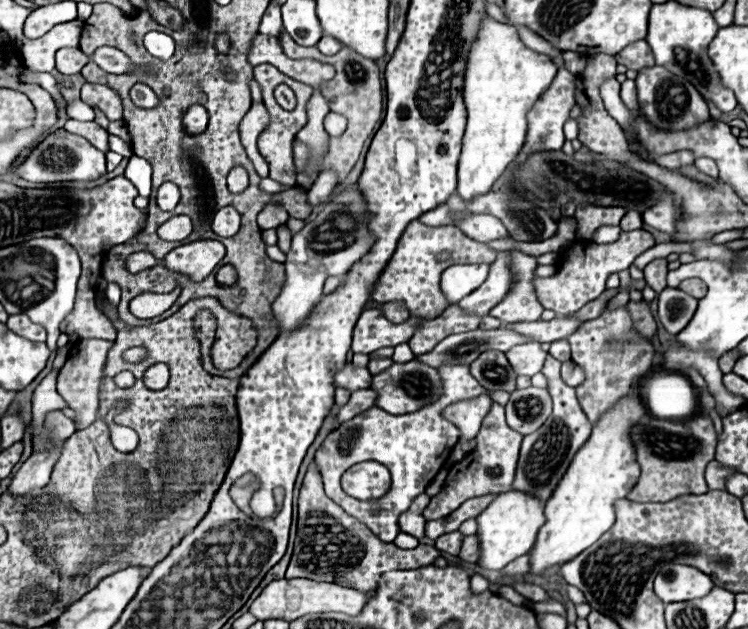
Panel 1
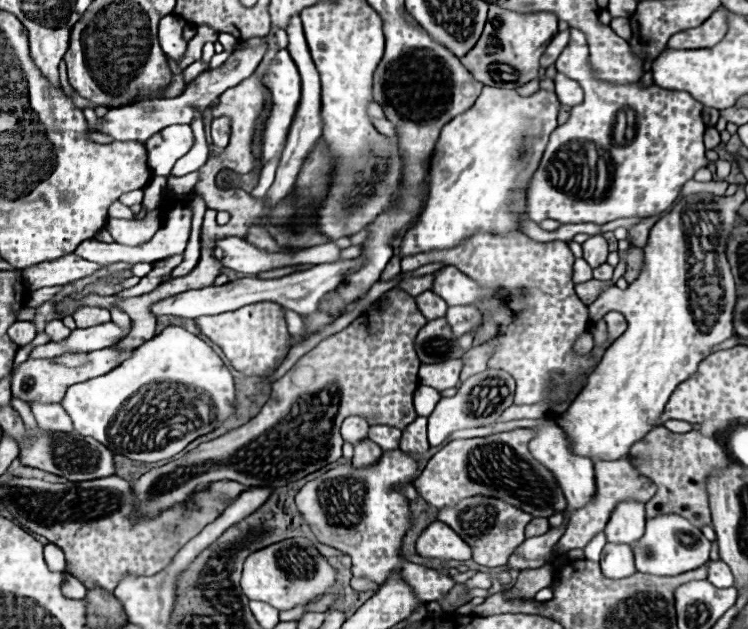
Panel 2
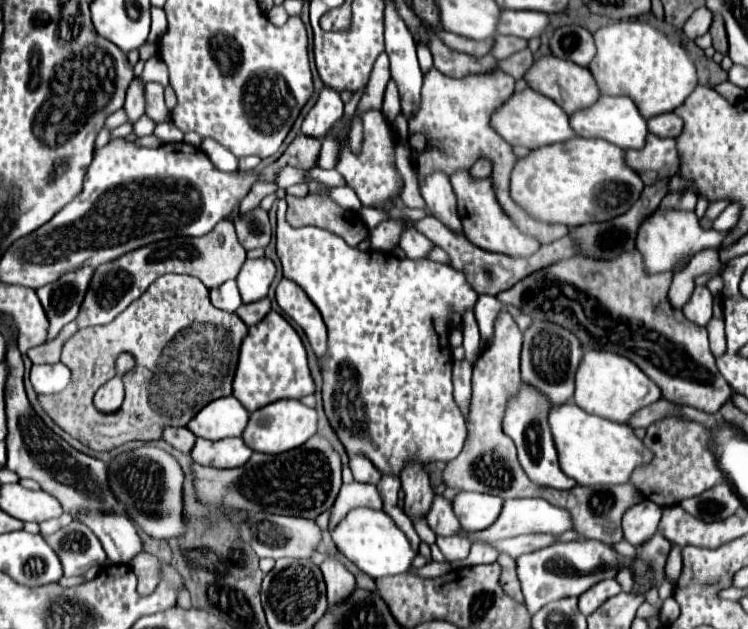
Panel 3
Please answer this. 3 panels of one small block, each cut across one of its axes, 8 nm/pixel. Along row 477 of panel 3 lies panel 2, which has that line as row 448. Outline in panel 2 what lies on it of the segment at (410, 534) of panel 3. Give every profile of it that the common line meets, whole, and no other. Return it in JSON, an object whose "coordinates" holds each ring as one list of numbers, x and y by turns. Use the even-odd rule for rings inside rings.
{"coordinates":[[378,424,378,426,368,428,368,438,372,442,376,442,382,450,396,450,400,444,400,436,402,436,402,432,394,430,392,426]]}

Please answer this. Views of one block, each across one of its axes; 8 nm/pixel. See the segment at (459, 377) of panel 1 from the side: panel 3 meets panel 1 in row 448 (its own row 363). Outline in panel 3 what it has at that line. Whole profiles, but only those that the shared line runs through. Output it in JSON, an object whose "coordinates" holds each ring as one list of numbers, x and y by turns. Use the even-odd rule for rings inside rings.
{"coordinates":[[278,200,278,230,276,230,276,250,278,250,278,258,282,262,284,268,284,276,294,280,306,294,308,298,316,304,316,308,320,310,324,324,328,328,328,350,326,354,318,360,320,364,320,374,322,374,322,400,324,400,324,412,326,418,332,426,332,430,336,432,338,440,342,442,344,450,348,456,366,456,368,460,372,460,372,464,380,470,380,472,394,472,394,476,400,476,402,466,410,464,410,462,420,462,420,464,430,464,430,462,450,462,454,460,466,440,466,424,464,424,464,416,458,408,458,404,454,402,452,396,452,352,450,352,450,342,448,342,448,314,450,312,458,312,464,314,466,308,472,308,478,300,478,294,470,288,470,284,466,282,464,274,450,268,448,264,438,264,432,260,410,260,410,258,396,258,390,252,360,252,358,248,348,246,338,234,322,230,322,228,314,228,314,226,304,226,304,228,292,228,286,222,286,200]]}

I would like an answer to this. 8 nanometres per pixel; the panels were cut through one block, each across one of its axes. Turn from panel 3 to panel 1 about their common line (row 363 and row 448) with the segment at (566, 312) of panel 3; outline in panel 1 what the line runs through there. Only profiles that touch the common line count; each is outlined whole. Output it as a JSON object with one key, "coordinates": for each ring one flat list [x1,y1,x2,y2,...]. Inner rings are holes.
{"coordinates":[[700,390,700,410,692,420,686,422,670,422,670,420,656,420,654,416,644,416,638,424,630,430,630,440,634,444,636,460,640,464,640,494,634,494,638,490,632,490,626,498,632,502,666,502,672,498,678,498,682,494,706,494,706,482,704,482,704,468,708,462,714,460,716,450,716,430,714,422,710,418,710,410,714,408,714,398,706,398,706,392]]}

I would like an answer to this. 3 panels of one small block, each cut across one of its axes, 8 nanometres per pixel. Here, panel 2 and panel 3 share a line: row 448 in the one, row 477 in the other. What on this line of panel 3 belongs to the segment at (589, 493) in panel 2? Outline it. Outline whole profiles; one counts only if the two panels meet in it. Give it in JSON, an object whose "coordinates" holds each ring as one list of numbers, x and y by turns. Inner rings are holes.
{"coordinates":[[522,384,522,390,508,404,506,418,504,418,504,432,514,440,518,448,518,460,532,482,540,486,558,488,558,490,570,490,576,486,576,482,568,478,558,466,558,454,556,454,554,440,548,428,548,420,546,420,546,414,550,408,552,404,546,400,546,396,542,396,536,388]]}

